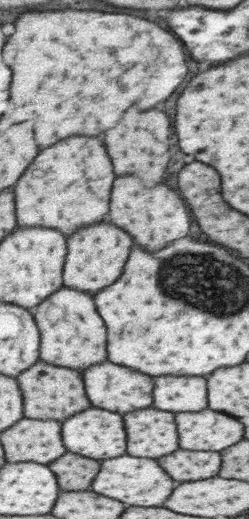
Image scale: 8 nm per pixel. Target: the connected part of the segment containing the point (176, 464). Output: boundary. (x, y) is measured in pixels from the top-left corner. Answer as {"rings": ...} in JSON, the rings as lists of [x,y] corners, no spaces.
{"rings":[[[179,448],[167,457],[160,457],[157,463],[175,479],[175,481],[199,481],[215,477],[221,467],[221,455],[211,451],[183,451]]]}

